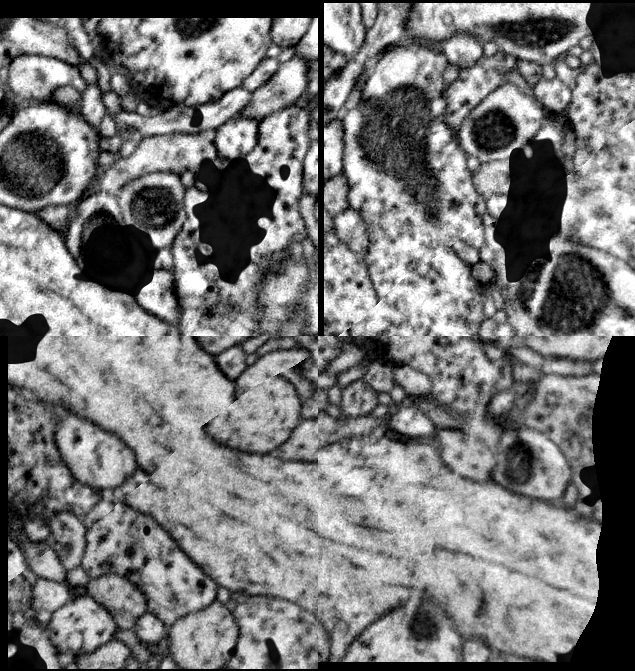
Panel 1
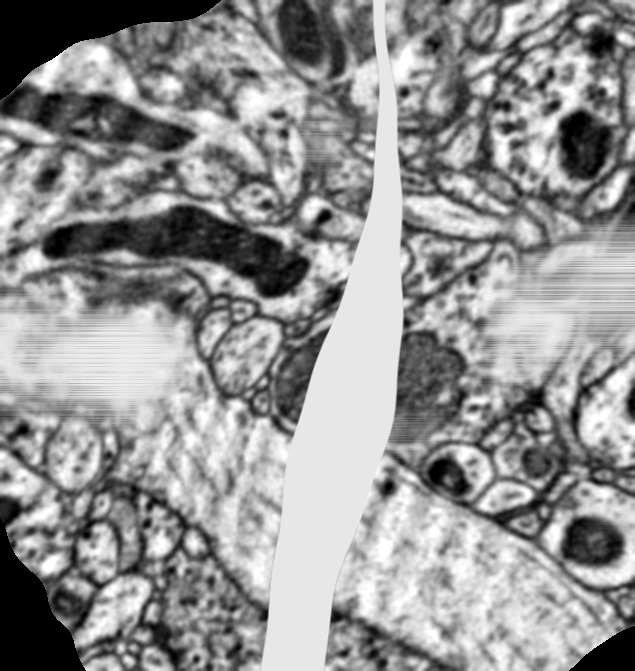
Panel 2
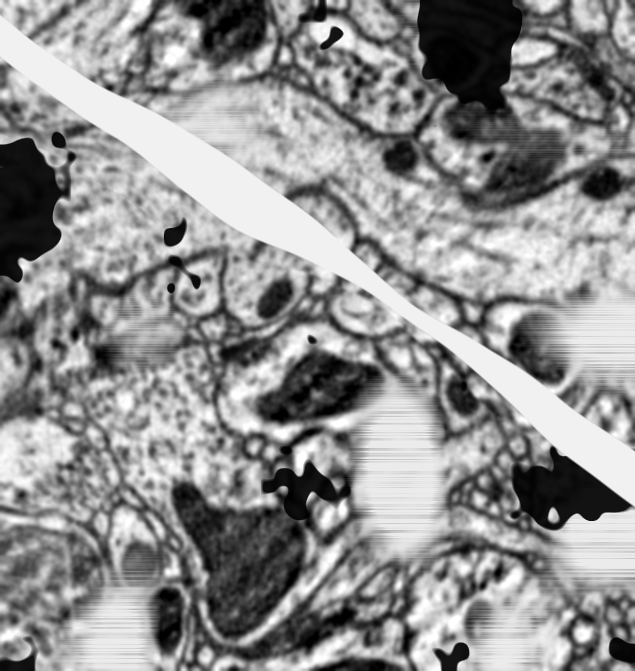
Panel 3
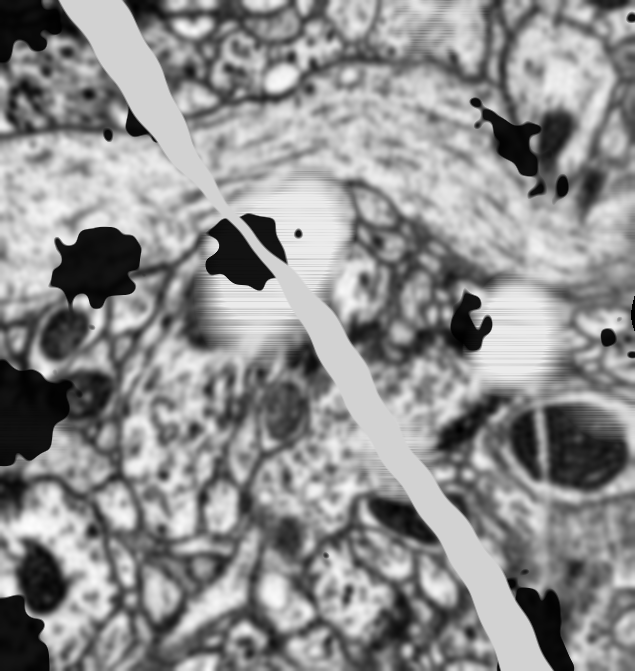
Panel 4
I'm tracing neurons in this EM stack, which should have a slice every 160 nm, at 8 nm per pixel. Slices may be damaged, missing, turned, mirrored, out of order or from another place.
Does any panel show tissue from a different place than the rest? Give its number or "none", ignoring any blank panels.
none

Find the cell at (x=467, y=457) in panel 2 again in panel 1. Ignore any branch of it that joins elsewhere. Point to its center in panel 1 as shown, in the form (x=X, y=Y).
(x=154, y=291)

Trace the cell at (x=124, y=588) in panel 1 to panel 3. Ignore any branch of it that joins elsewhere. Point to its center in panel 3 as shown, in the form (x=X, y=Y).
(x=371, y=15)

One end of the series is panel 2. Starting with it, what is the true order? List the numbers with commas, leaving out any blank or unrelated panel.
2, 4, 1, 3

